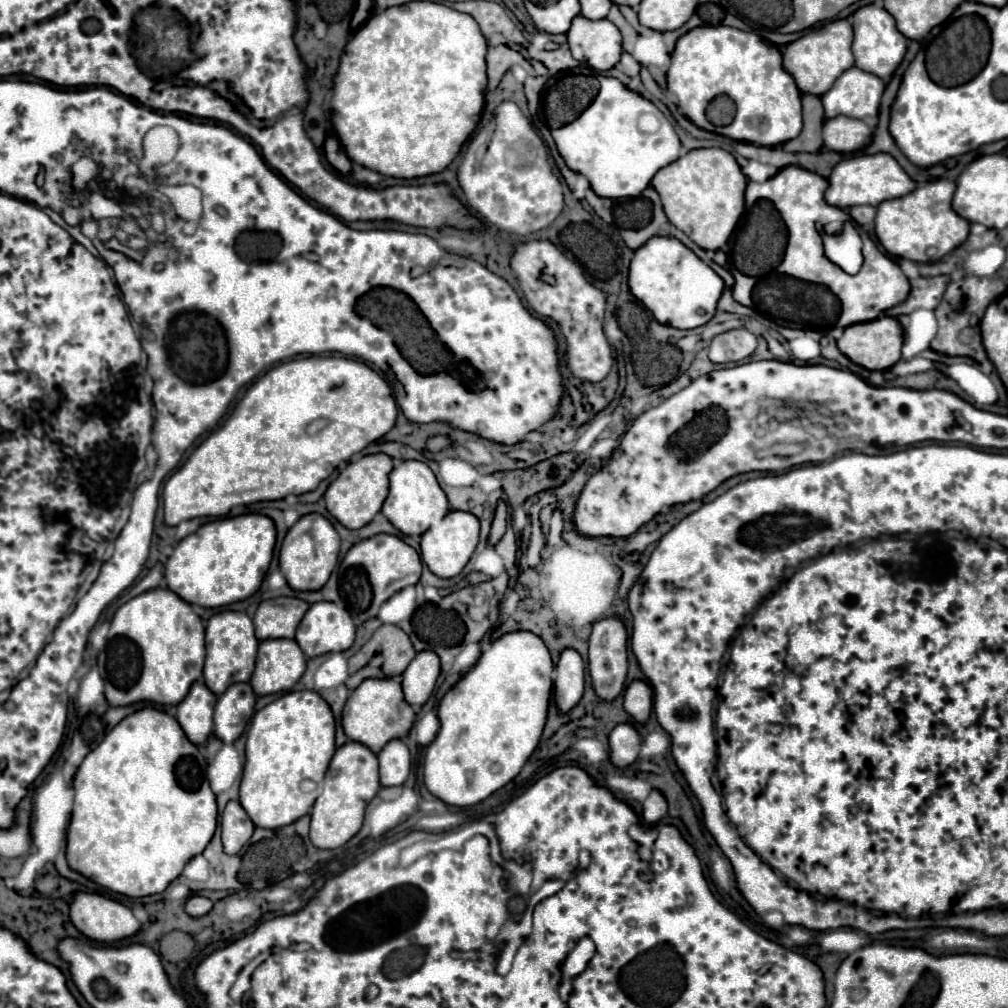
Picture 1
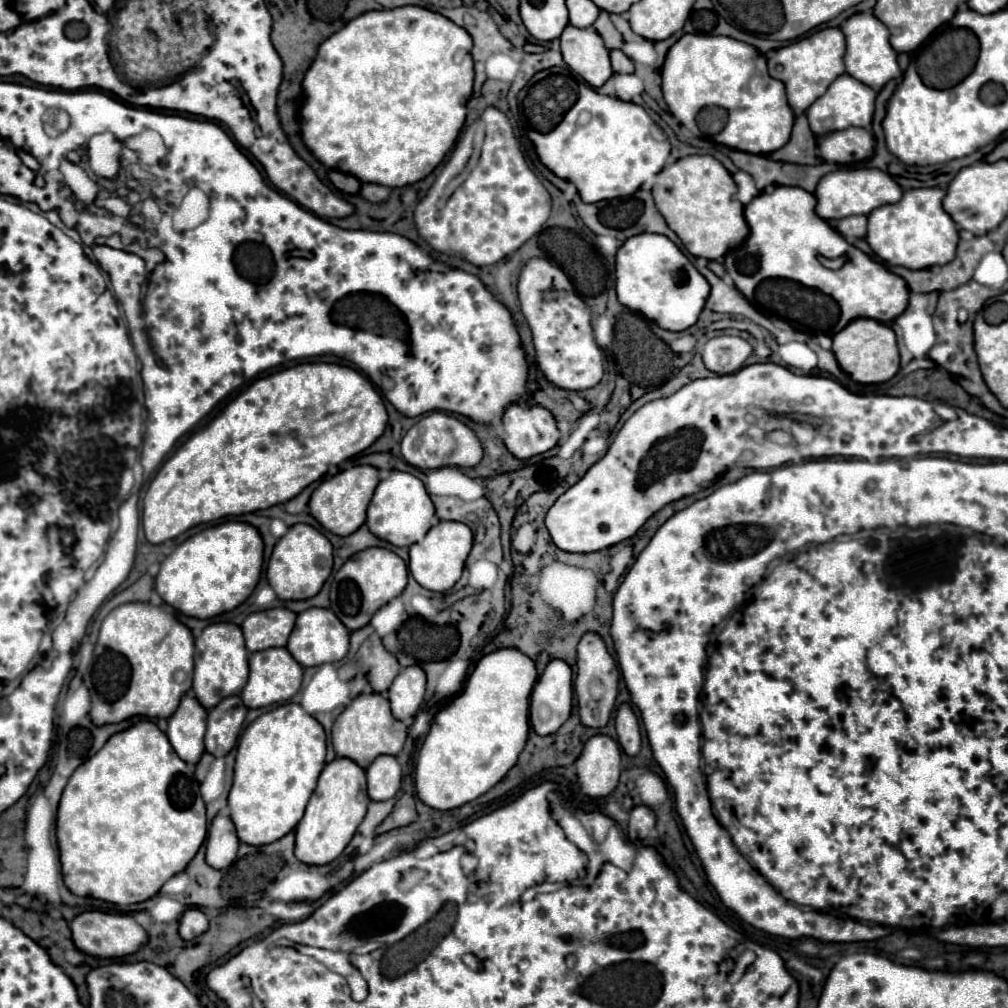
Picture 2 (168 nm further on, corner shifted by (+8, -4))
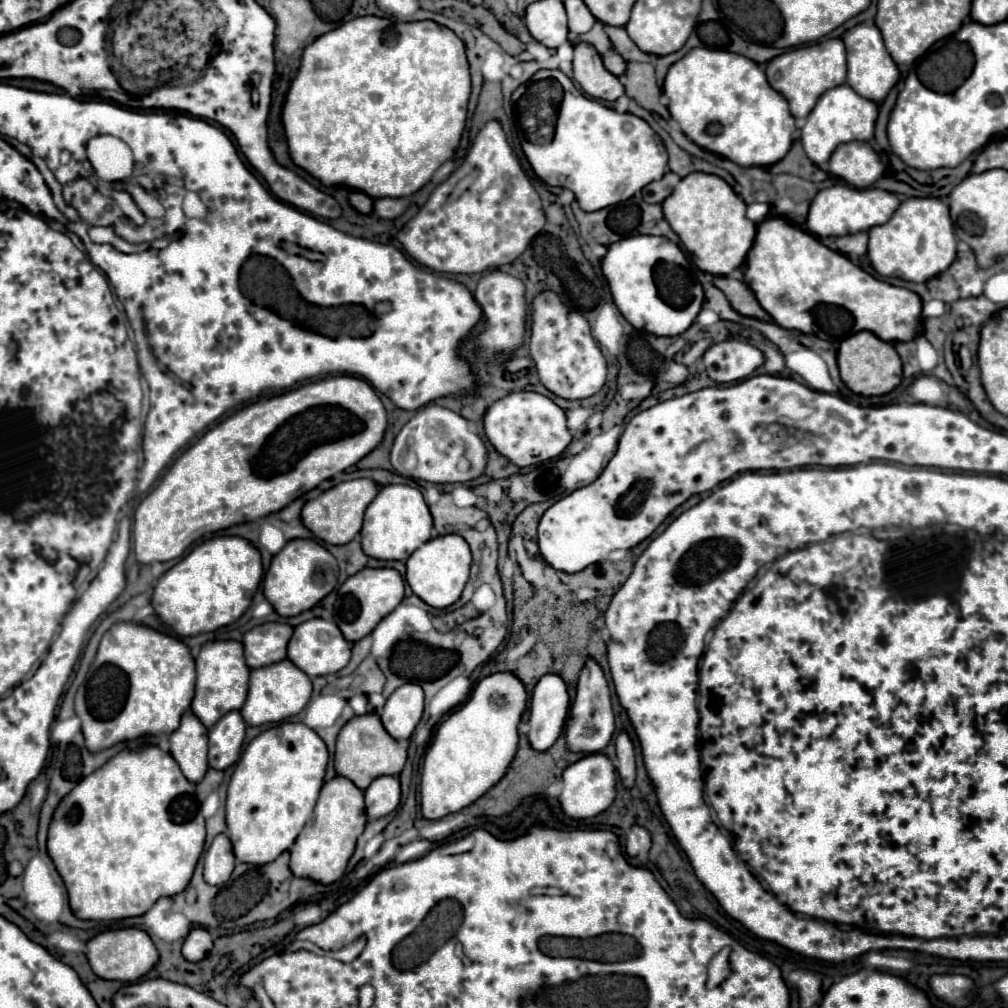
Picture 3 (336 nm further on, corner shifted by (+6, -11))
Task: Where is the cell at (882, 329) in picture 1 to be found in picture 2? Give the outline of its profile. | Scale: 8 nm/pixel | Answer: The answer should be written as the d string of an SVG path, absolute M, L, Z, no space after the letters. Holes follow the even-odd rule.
M873 319L851 321L843 331L833 337L833 353L843 371L847 371L857 383L883 383L899 371L899 351L895 333L889 325Z

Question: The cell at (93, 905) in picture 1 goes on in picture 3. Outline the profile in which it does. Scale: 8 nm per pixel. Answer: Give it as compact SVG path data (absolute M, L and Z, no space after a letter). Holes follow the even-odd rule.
M121 928L121 930L109 930L99 936L95 936L87 944L87 958L93 968L93 972L103 980L119 980L119 982L135 982L141 976L145 976L159 960L159 952L155 944L151 942L149 934L137 928Z

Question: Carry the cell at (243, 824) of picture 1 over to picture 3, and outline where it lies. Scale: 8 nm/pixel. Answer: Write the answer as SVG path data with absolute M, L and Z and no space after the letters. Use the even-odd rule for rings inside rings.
M219 834L211 848L205 852L205 858L203 858L205 866L203 866L203 876L205 876L205 882L207 884L213 884L213 886L219 886L219 884L225 884L235 868L235 856L233 856L233 848L231 848L231 842L225 834Z

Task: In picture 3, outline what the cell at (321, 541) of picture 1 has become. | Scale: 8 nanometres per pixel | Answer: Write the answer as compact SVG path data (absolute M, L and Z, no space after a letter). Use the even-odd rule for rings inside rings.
M291 540L277 556L273 556L263 580L263 594L279 616L297 616L313 608L335 588L337 574L339 568L335 556L327 552L321 544L317 544L315 540Z

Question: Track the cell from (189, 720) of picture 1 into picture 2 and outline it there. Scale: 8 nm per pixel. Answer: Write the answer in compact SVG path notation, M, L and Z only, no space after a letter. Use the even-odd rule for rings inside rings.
M185 693L177 711L167 721L167 737L175 753L185 763L197 763L205 751L203 737L207 729L207 709L193 693Z

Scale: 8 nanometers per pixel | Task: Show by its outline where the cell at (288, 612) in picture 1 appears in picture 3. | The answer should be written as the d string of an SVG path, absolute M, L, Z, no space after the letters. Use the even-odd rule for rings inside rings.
M267 622L249 630L243 636L247 666L261 668L261 666L285 660L291 634L293 634L293 628L281 622Z

